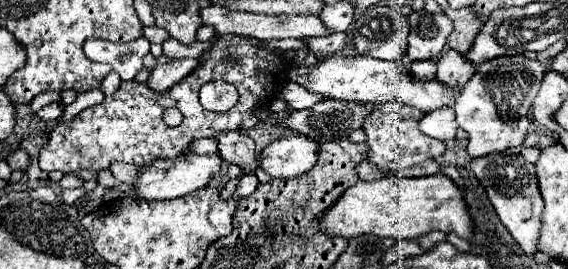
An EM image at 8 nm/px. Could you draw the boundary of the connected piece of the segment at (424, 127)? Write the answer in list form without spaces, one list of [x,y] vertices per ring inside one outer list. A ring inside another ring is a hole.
[[[442,107],[436,109],[434,113],[426,113],[422,121],[418,123],[420,133],[440,139],[440,141],[450,141],[456,137],[456,121],[454,121],[454,109],[452,107]]]

